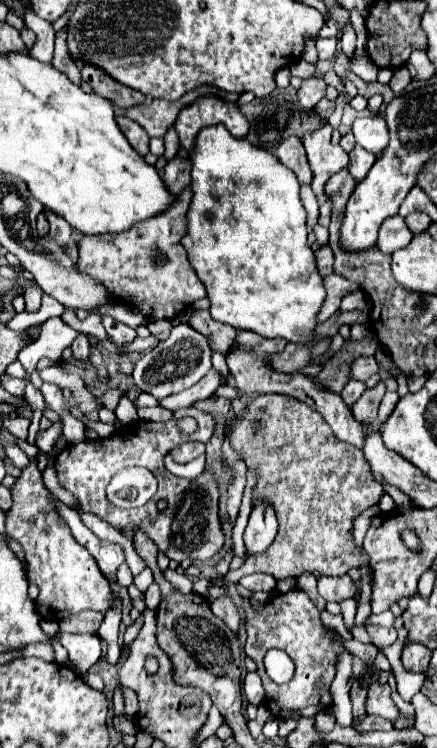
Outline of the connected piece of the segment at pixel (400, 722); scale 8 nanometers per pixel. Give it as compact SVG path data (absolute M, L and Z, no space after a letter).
M391 692L391 700L395 702L395 706L399 708L399 718L393 720L393 728L395 730L407 730L413 728L415 724L415 710L411 703L405 702L403 698L399 698L399 692Z

